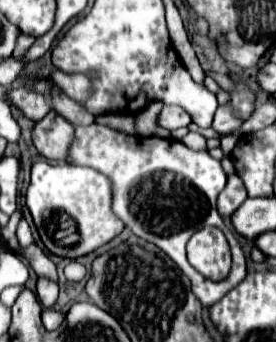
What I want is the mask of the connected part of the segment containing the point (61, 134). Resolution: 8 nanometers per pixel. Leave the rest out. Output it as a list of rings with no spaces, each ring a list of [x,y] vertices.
[[[49,111],[41,121],[35,121],[31,135],[37,151],[43,157],[51,161],[67,159],[67,151],[73,141],[73,125],[59,113]]]

